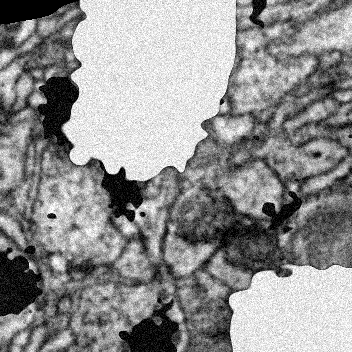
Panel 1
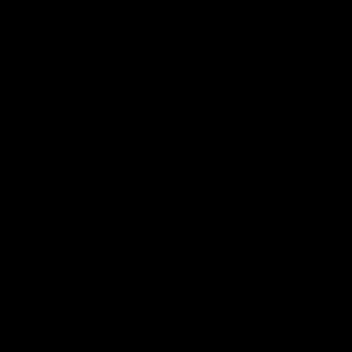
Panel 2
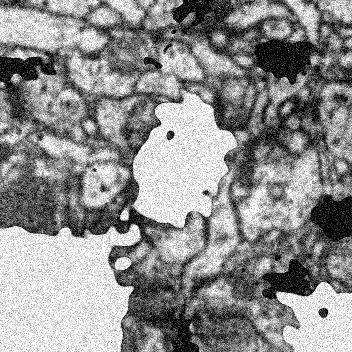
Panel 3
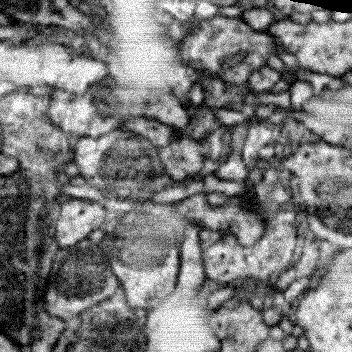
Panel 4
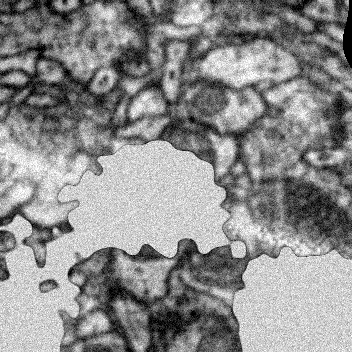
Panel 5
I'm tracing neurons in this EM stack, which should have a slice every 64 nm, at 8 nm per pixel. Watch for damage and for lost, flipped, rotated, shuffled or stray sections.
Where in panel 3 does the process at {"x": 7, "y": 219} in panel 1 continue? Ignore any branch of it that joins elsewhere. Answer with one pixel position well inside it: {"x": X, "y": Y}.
{"x": 351, "y": 120}

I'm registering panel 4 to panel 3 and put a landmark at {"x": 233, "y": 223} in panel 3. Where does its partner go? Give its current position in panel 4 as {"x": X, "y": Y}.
{"x": 203, "y": 267}

